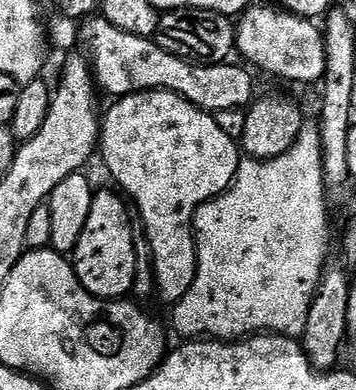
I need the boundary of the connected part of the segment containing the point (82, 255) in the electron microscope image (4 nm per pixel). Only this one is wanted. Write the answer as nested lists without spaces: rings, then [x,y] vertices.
[[[108,189],[101,193],[100,190],[93,192],[90,215],[86,218],[86,227],[82,227],[82,239],[78,239],[78,247],[70,257],[81,287],[97,299],[127,298],[135,279],[134,238],[131,235],[133,218],[128,217],[129,206],[125,198],[116,193]]]

